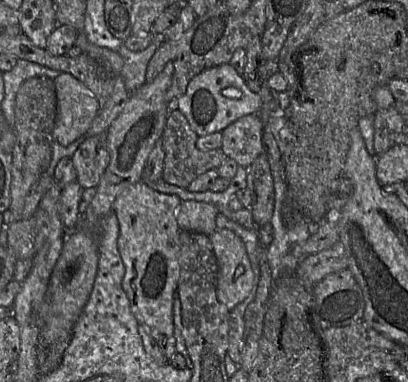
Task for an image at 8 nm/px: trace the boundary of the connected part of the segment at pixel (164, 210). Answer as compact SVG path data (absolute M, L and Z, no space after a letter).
M139 181L120 193L112 206L119 223L118 250L125 266L123 289L139 324L150 327L153 338L170 359L176 351L173 298L180 278L180 228L176 211L182 200L175 194L158 192Z

